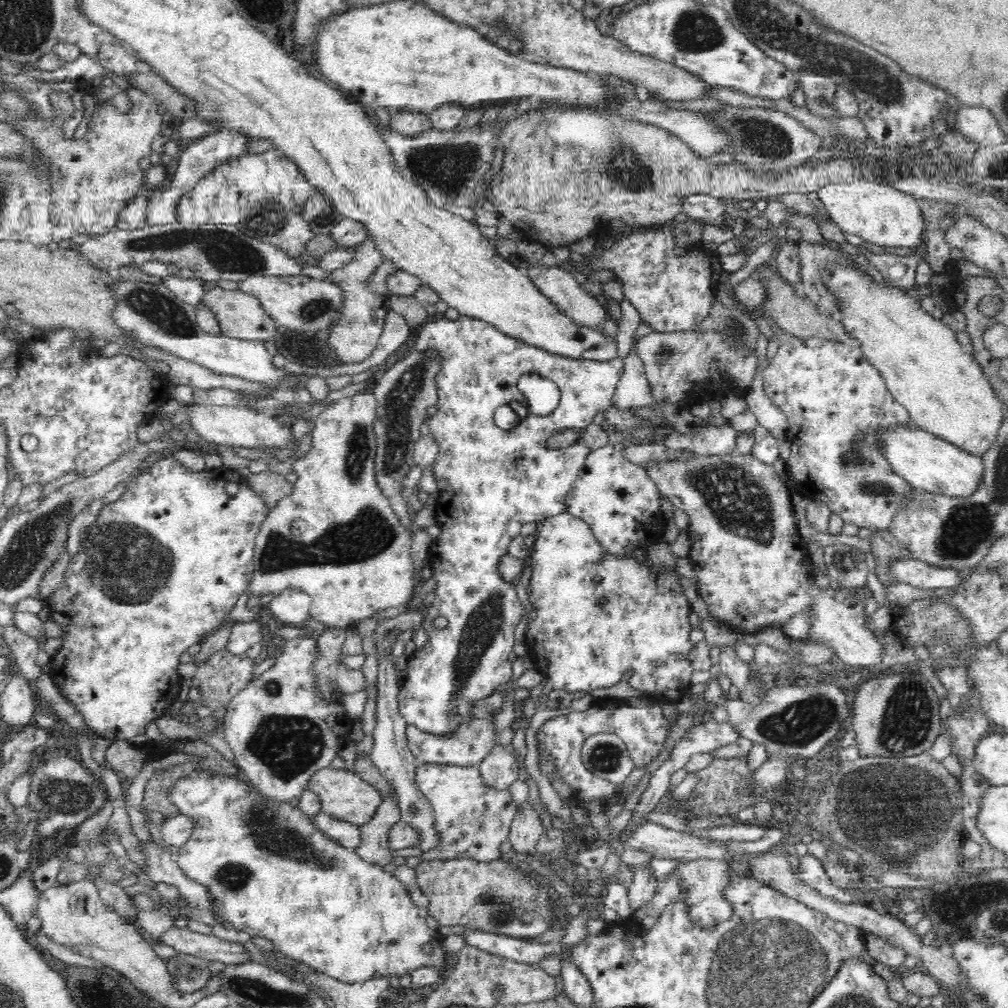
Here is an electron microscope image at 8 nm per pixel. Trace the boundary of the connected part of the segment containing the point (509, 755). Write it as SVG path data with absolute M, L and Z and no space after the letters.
M501 743L496 745L490 754L482 759L479 769L486 784L498 788L508 788L520 776L520 762L514 746Z

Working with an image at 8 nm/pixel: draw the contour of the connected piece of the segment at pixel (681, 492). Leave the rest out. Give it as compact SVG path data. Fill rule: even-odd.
M735 453L667 456L664 461L653 459L642 466L672 508L683 510L690 518L688 530L693 545L689 560L699 582L696 589L714 619L729 624L741 634L756 633L773 625L782 628L788 619L813 604L809 640L833 647L837 666L880 666L884 660L884 650L873 633L864 627L864 603L847 594L847 590L822 591L816 587L812 573L814 566L810 564L796 523L790 485L776 473L773 466L759 462L751 454Z

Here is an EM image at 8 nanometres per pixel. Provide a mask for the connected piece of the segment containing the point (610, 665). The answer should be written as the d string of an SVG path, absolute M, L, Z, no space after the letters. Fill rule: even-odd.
M568 512L558 514L548 520L544 520L538 527L535 534L535 543L527 558L532 565L531 583L529 589L529 600L532 603L533 610L528 613L529 624L525 634L525 645L528 648L529 655L534 660L536 668L544 675L549 677L550 687L555 690L568 690L570 692L596 690L596 688L610 688L626 680L629 682L630 688L640 690L650 696L656 698L663 698L664 702L676 704L684 696L690 693L690 677L694 672L690 660L688 660L688 652L692 650L694 644L690 641L690 632L692 632L695 624L690 621L691 606L687 602L687 597L683 594L684 588L678 583L677 573L674 570L667 570L658 566L651 566L648 562L638 563L636 559L623 560L616 559L616 557L604 557L602 559L602 549L598 549L598 543L594 541L591 531L588 526L578 518L572 517ZM594 576L601 576L601 581L598 585L592 583ZM605 597L607 602L604 605L599 604L599 598Z

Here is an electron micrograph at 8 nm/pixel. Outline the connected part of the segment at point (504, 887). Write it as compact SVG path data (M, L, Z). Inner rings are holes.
M436 858L434 860L423 860L416 868L417 883L421 892L429 898L429 906L427 914L433 916L440 926L465 926L466 929L472 929L484 933L490 933L494 935L509 936L512 938L520 939L533 939L537 936L542 936L548 930L552 930L552 924L554 924L556 912L562 908L562 903L558 897L558 893L552 888L552 878L546 878L538 872L531 869L525 863L520 863L512 860L504 860L504 858L496 858L496 860L490 861L477 861L474 858Z

